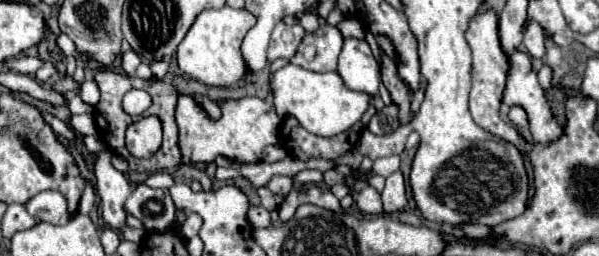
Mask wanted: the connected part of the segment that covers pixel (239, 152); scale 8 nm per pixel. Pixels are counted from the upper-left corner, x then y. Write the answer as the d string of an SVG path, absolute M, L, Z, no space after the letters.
M179 94L175 118L179 126L179 146L183 154L183 164L213 162L217 156L225 156L233 162L261 162L263 148L279 142L281 118L277 116L271 100L259 100L259 98L229 100L223 106L221 120L215 122L193 100L193 96Z

